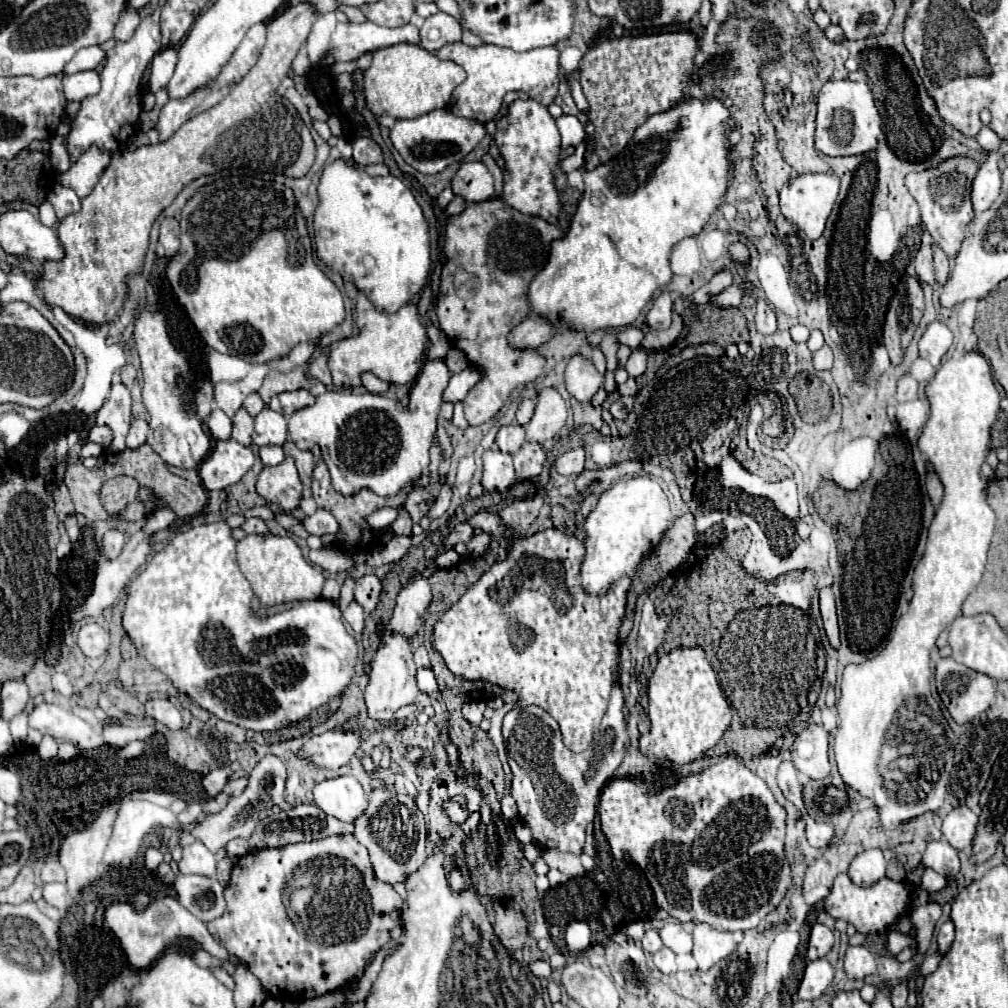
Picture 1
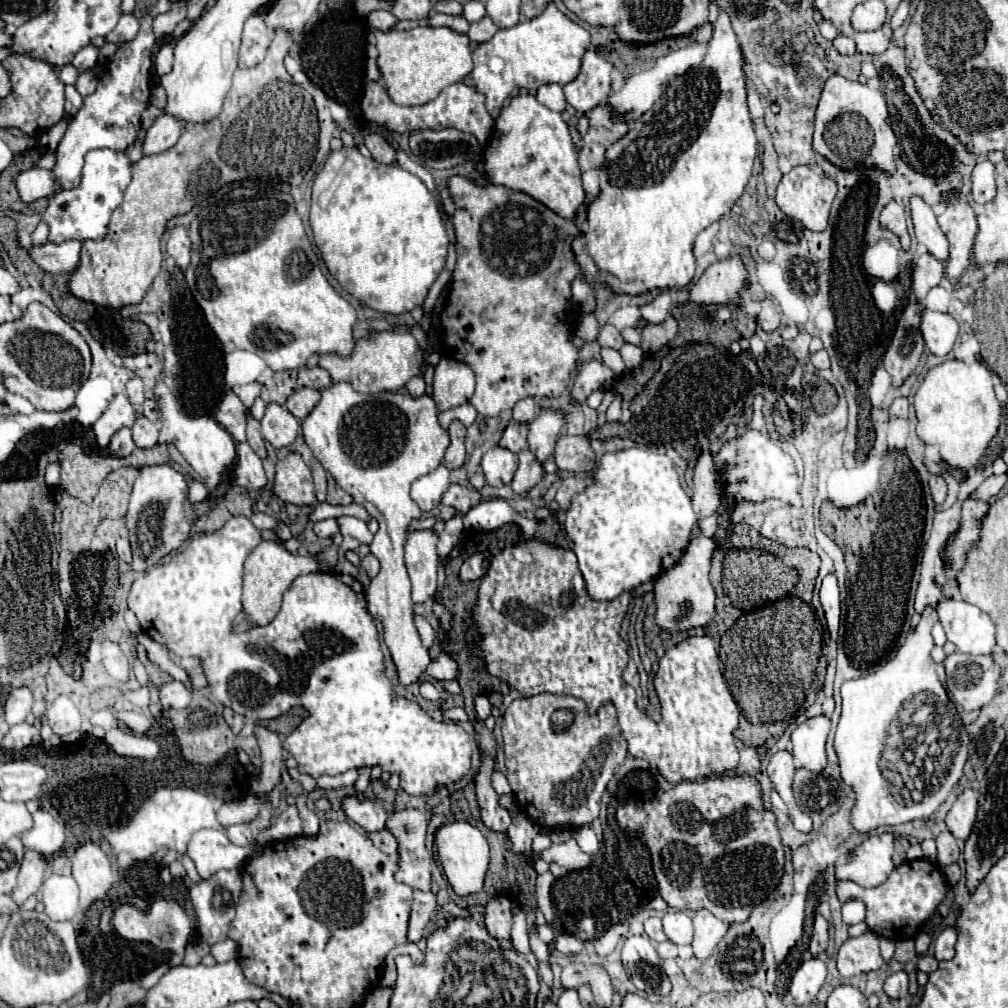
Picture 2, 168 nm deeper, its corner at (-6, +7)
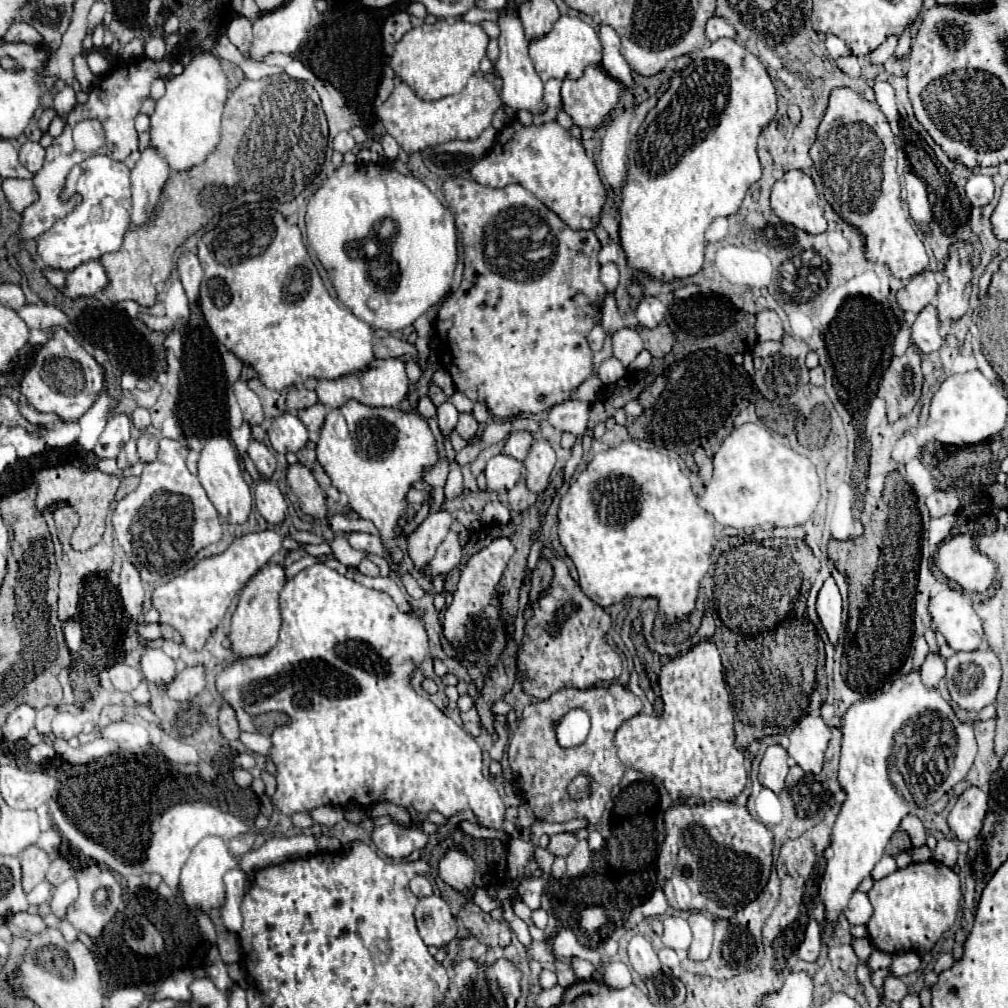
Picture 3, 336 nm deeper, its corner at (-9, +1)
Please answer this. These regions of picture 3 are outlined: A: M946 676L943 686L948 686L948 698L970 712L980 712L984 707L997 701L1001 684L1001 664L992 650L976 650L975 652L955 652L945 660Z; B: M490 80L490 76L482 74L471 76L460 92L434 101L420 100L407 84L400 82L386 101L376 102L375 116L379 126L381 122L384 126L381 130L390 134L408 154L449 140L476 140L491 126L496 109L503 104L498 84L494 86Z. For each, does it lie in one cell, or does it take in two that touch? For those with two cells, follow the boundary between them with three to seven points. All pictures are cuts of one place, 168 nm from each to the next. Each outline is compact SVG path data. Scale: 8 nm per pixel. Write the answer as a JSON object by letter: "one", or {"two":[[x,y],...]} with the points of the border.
{"A":"one","B":"one"}

